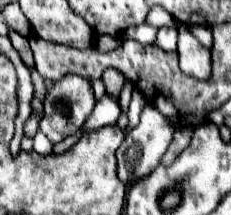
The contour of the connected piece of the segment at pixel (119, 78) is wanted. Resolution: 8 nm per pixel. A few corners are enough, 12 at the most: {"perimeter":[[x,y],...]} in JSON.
{"perimeter":[[115,68],[103,72],[107,94],[119,98],[119,92],[129,82]]}

